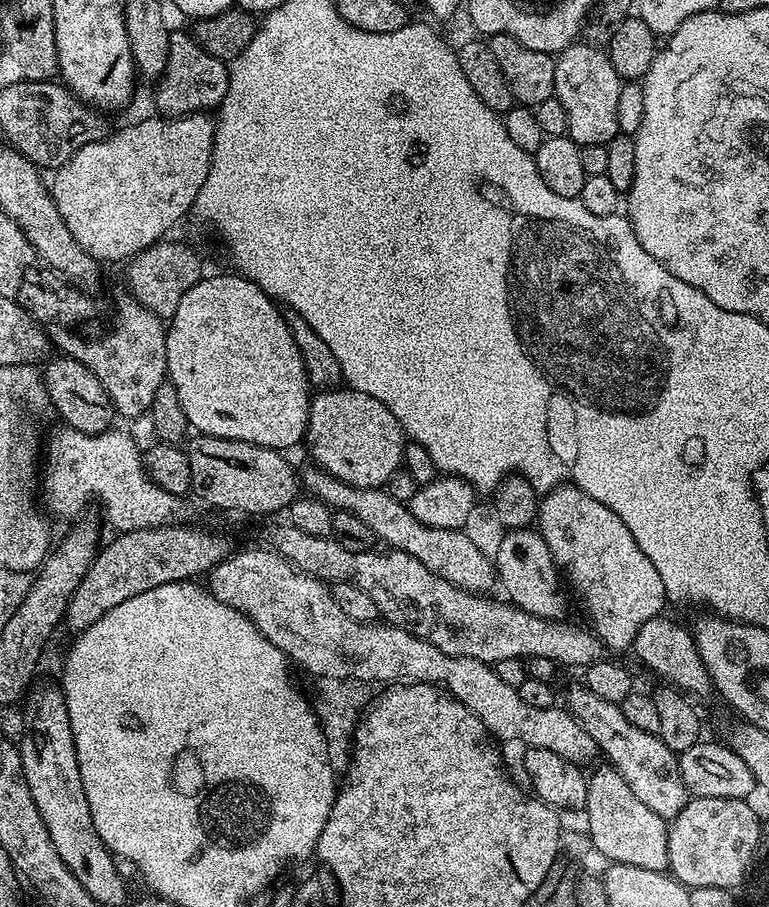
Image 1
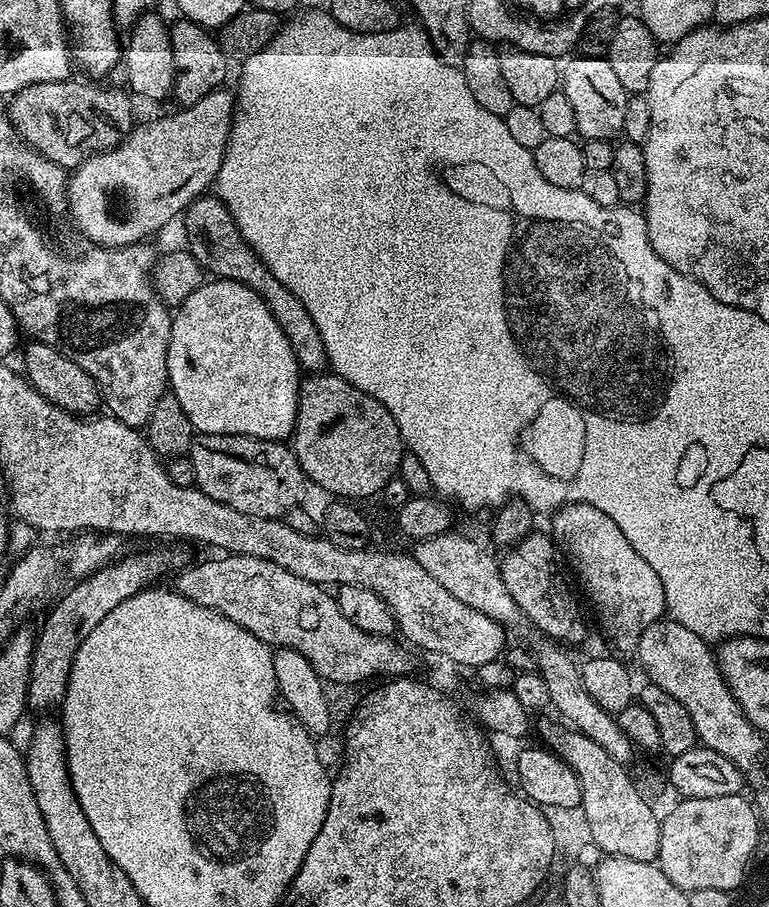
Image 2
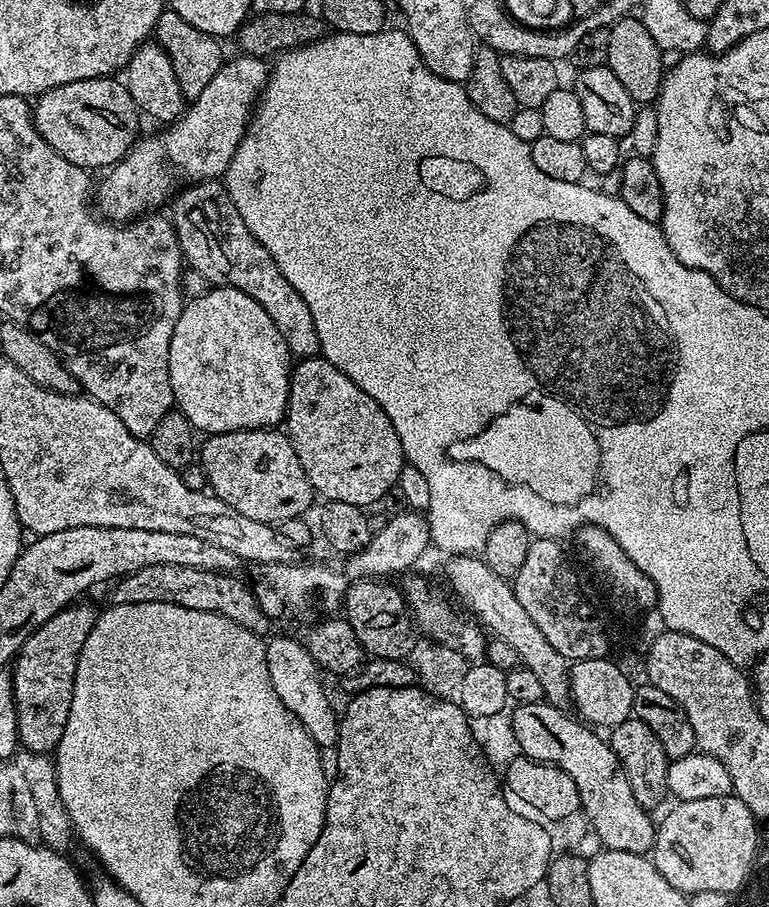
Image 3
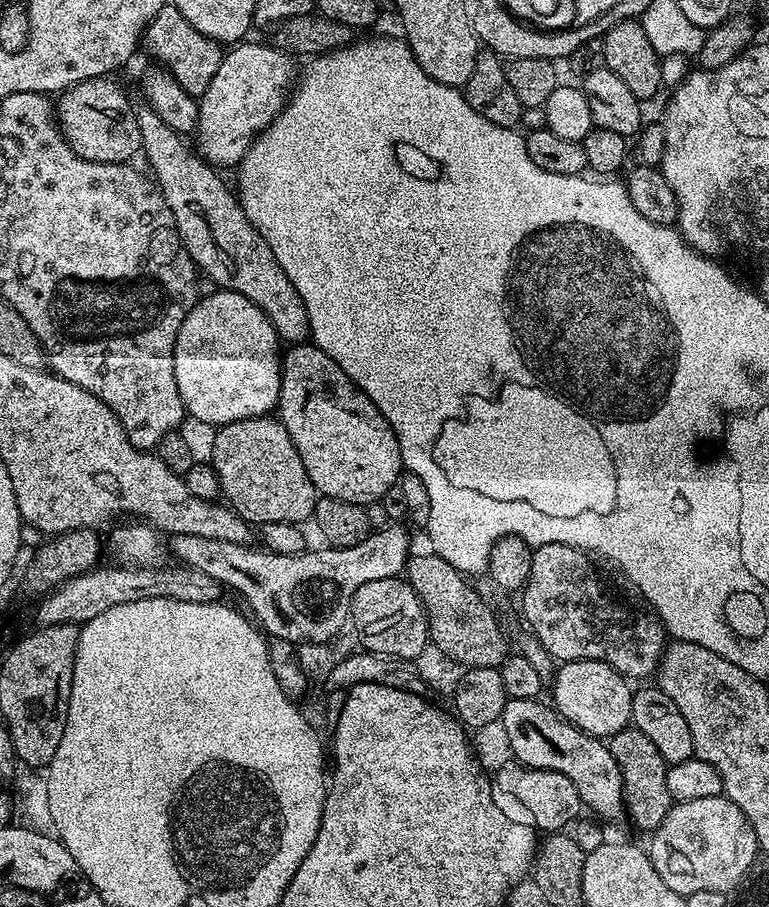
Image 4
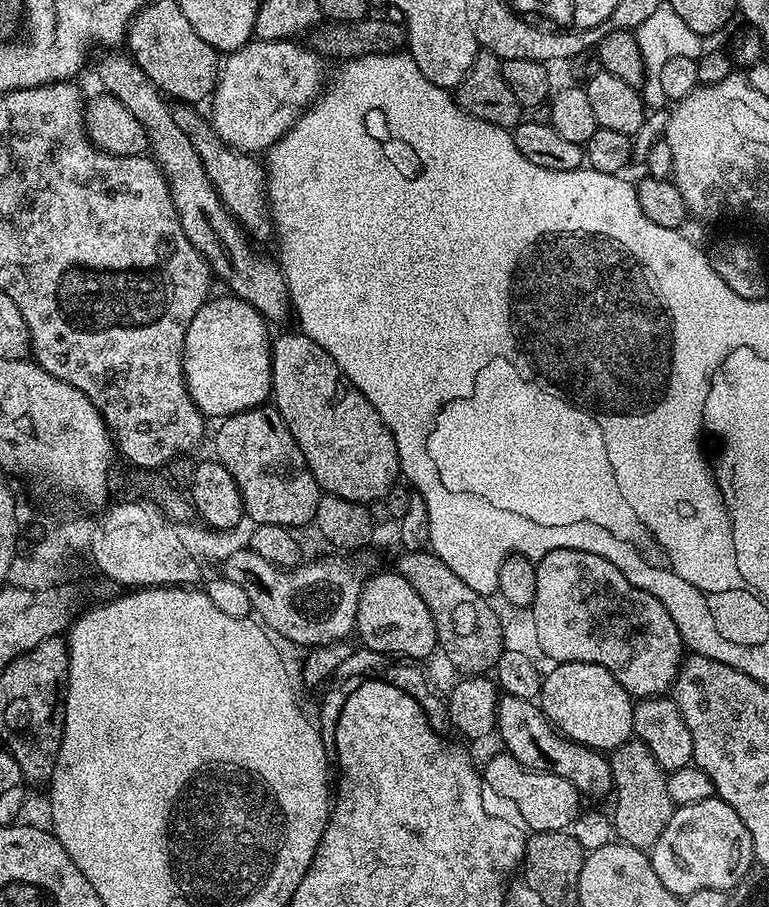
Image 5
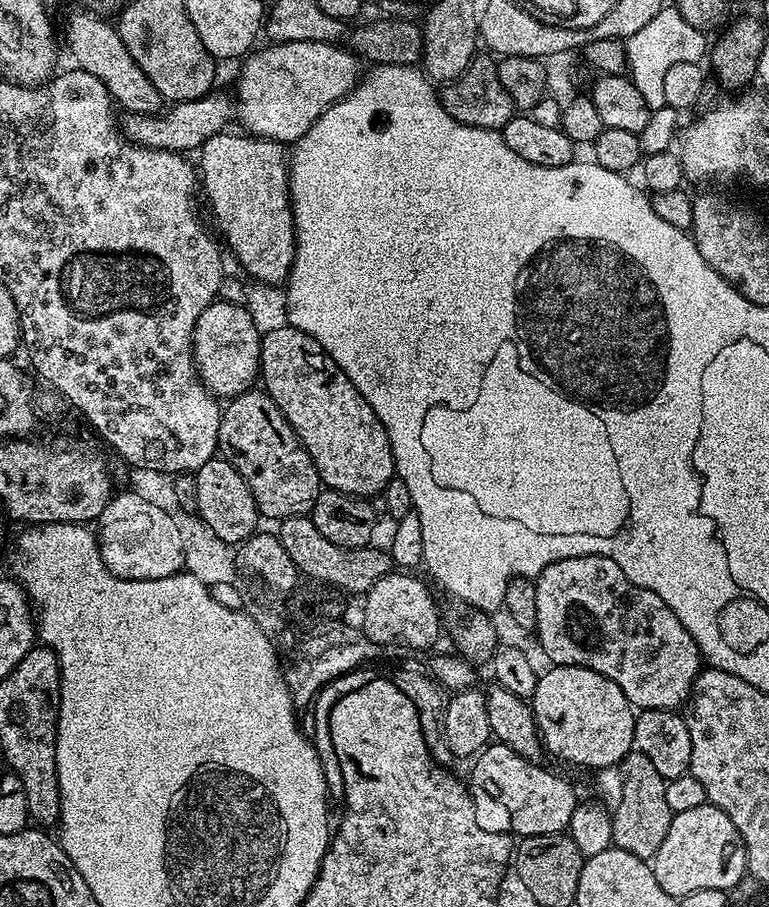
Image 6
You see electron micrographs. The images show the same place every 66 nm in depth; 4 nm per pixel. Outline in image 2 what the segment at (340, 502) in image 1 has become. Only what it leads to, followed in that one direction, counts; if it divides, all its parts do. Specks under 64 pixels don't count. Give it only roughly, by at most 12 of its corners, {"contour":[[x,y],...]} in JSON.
{"contour":[[454,533],[415,545],[422,570],[506,628],[523,616],[494,558]]}

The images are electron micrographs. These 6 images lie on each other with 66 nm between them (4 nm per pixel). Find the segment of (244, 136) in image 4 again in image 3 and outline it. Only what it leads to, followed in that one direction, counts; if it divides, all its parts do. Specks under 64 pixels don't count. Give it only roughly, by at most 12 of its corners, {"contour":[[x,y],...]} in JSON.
{"contour":[[240,54],[98,184],[99,211],[143,217],[223,177],[270,71]]}

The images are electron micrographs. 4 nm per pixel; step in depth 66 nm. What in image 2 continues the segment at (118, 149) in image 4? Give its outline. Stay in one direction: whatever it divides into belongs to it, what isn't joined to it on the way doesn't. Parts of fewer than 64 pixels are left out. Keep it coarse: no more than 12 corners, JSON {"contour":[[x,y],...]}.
{"contour":[[77,78],[18,90],[8,117],[75,170],[134,127],[127,91]]}

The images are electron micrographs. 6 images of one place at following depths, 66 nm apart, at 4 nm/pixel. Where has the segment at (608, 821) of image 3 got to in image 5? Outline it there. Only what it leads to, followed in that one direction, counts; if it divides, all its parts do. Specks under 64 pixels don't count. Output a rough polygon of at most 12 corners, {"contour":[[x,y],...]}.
{"contour":[[501,695],[495,731],[527,768],[581,797],[613,791],[609,757],[567,740],[533,701]]}

